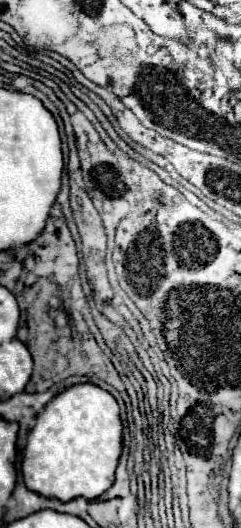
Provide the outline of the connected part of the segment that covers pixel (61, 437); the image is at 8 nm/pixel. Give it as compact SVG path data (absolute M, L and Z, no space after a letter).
M92 382L74 384L64 392L60 392L58 396L54 396L44 406L42 414L38 414L36 418L36 426L28 434L28 444L24 448L24 460L22 460L22 474L26 488L46 498L58 498L62 502L68 502L78 496L84 496L86 500L96 500L102 492L106 492L112 486L120 452L122 452L122 420L114 396Z

